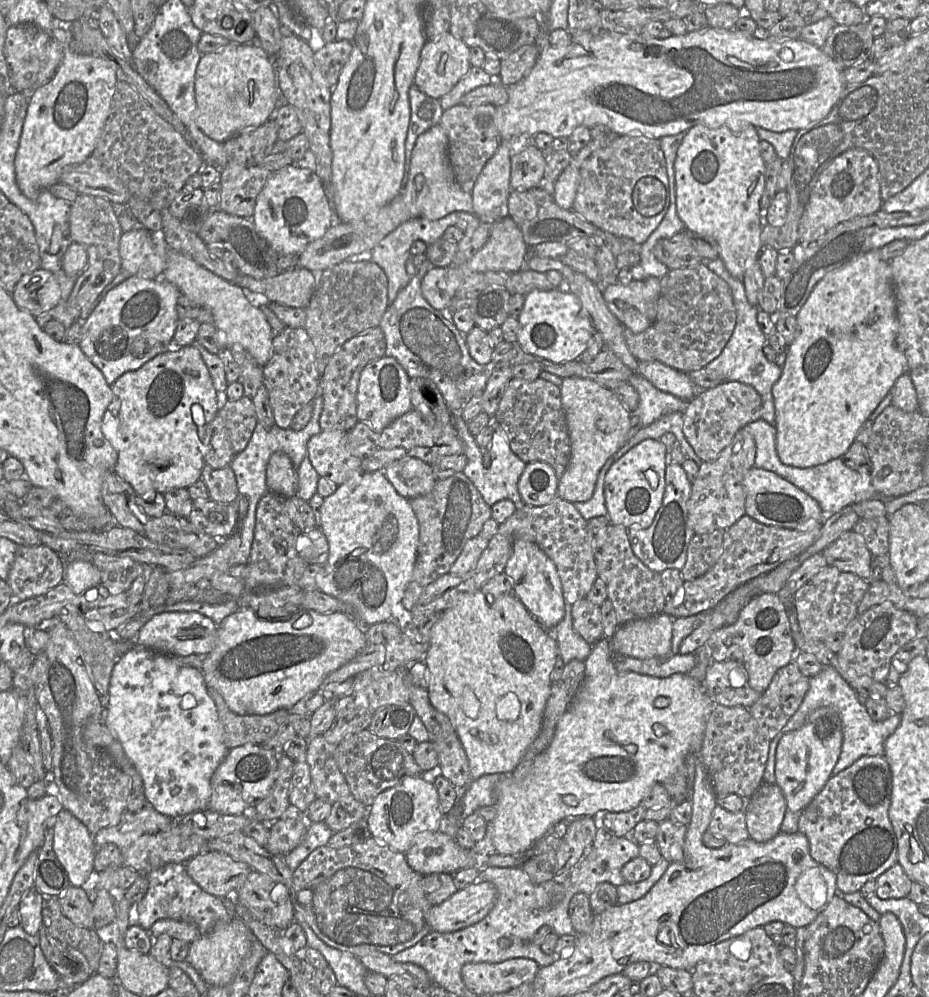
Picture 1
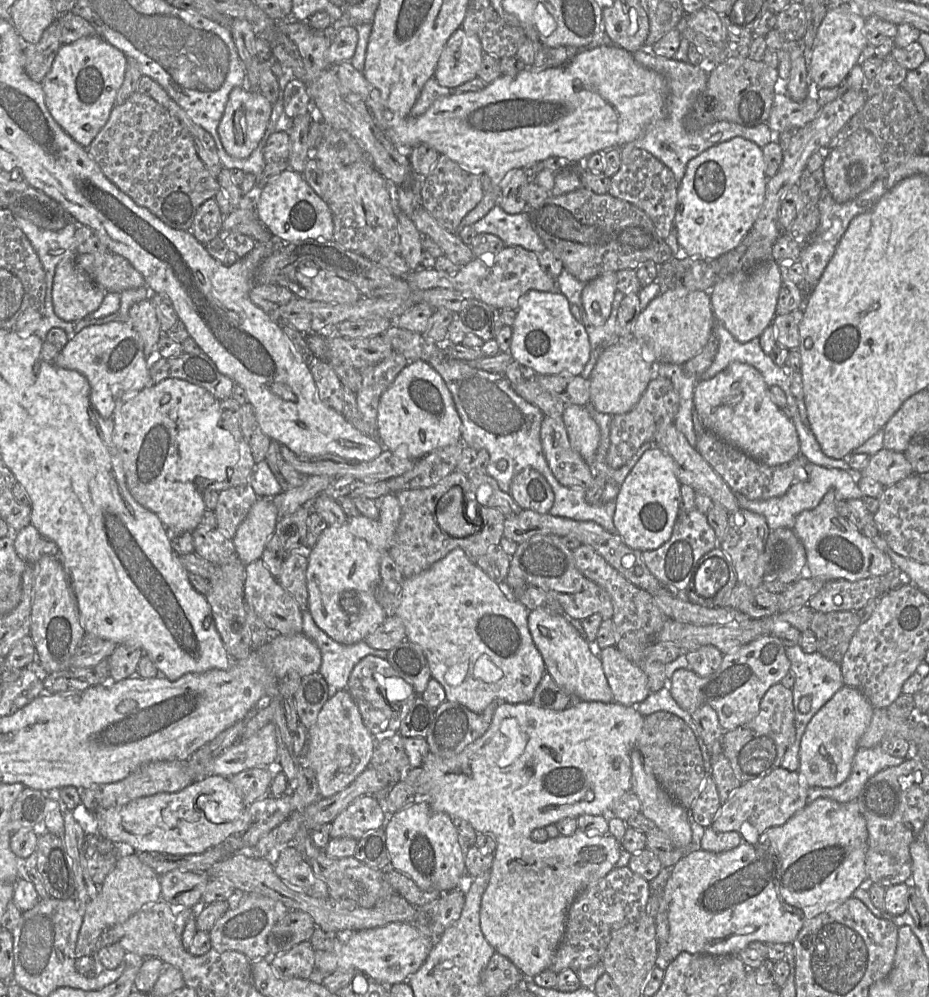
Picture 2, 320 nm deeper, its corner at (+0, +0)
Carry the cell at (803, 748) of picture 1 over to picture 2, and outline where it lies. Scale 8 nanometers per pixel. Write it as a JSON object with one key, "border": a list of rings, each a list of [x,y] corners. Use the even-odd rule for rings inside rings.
{"border":[[[842,686],[809,722],[800,743],[799,774],[809,787],[834,788],[849,776],[858,741],[872,720],[874,707],[857,689]]]}

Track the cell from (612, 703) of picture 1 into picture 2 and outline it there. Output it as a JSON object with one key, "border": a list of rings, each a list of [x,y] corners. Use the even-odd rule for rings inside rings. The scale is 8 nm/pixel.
{"border":[[[576,700],[572,705],[562,711],[554,711],[540,708],[531,702],[510,704],[498,703],[488,730],[473,743],[469,744],[461,753],[449,759],[438,757],[428,752],[423,767],[431,776],[431,793],[426,801],[437,812],[444,812],[450,817],[461,818],[470,823],[477,833],[491,835],[496,842],[494,860],[491,869],[491,878],[486,888],[481,903],[480,927],[485,939],[499,953],[508,958],[523,974],[524,978],[534,978],[535,975],[549,968],[558,950],[566,930],[567,914],[569,907],[576,897],[592,883],[604,878],[612,871],[622,851],[622,846],[616,838],[610,834],[587,834],[577,830],[572,836],[561,836],[548,839],[546,842],[534,842],[531,833],[537,828],[545,828],[556,824],[564,818],[577,818],[581,815],[609,815],[614,803],[625,793],[632,789],[632,768],[630,753],[637,748],[638,739],[642,733],[645,717],[633,706],[624,706],[617,702],[603,703],[597,701]],[[591,790],[595,797],[592,802],[585,801],[586,793]]]}

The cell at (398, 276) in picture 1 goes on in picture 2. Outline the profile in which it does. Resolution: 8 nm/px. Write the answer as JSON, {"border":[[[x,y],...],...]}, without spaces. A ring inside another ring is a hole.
{"border":[[[495,205],[472,227],[477,234],[490,233],[499,237],[505,246],[521,246],[535,253],[546,249],[526,210],[518,214],[508,214],[499,205]]]}

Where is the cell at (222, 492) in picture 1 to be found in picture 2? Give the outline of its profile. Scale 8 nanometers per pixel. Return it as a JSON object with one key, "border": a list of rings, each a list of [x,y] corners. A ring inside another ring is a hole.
{"border":[[[250,484],[221,490],[214,510],[217,528],[232,540],[257,500],[258,496]]]}

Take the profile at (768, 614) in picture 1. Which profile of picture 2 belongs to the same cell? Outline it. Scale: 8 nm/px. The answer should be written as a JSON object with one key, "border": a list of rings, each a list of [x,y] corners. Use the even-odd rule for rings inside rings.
{"border":[[[762,635],[736,650],[724,654],[720,667],[712,675],[702,677],[689,668],[678,669],[670,680],[671,695],[680,707],[690,714],[704,704],[710,705],[716,711],[724,732],[734,730],[749,723],[757,716],[765,693],[771,686],[780,683],[790,671],[791,663],[785,648],[777,637]]]}

